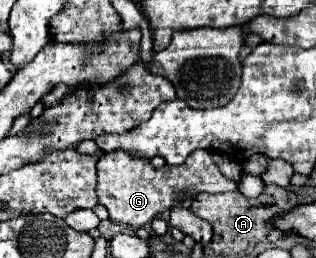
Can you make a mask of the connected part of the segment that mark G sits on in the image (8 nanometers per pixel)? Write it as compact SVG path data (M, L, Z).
M195 150L187 156L187 160L179 166L163 166L155 170L149 160L137 160L135 156L129 156L127 152L109 152L99 158L97 162L97 196L99 204L103 204L109 210L109 218L131 226L131 228L141 228L143 224L151 222L157 214L163 210L169 210L173 200L177 198L177 192L189 190L195 194L199 192L209 192L209 194L219 194L219 192L231 192L237 190L237 184L233 180L227 180L209 150Z

